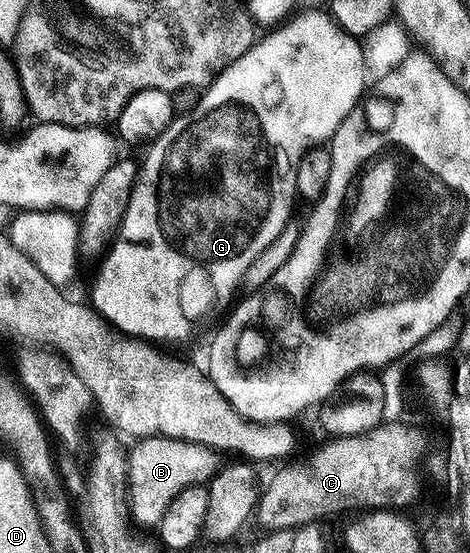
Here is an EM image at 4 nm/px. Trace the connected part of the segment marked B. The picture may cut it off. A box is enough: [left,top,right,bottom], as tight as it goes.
[127,437,217,527]

